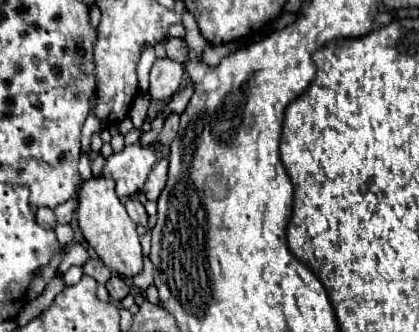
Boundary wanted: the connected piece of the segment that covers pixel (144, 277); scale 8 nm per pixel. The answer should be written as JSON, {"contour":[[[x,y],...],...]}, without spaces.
{"contour":[[[144,258],[144,270],[134,278],[134,286],[140,290],[146,290],[150,284],[152,284],[152,262]]]}

